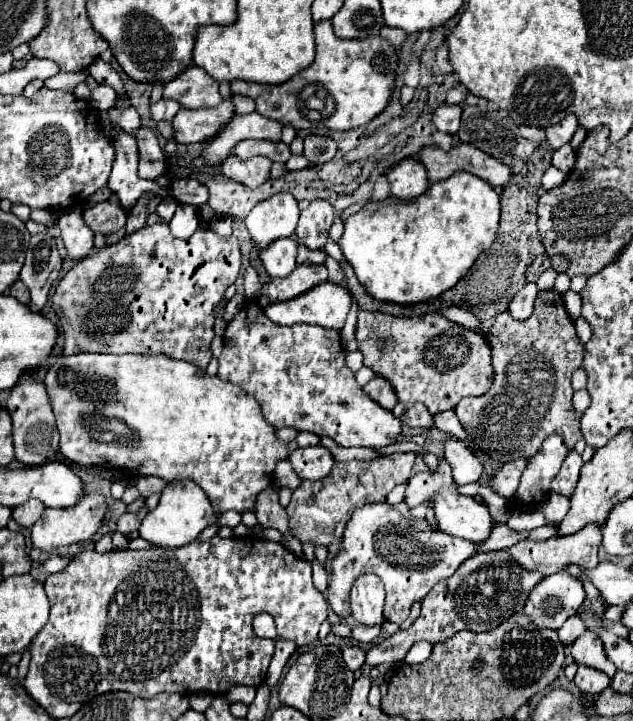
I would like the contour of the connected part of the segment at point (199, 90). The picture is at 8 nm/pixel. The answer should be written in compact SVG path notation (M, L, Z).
M190 65L186 71L168 81L164 85L164 97L180 101L186 109L210 109L224 101L218 91L218 83L196 65Z

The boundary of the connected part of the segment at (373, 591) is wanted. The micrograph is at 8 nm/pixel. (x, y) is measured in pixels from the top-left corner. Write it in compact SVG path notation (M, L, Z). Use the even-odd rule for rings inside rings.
M374 573L356 579L350 591L350 615L362 625L382 625L384 605L384 585Z

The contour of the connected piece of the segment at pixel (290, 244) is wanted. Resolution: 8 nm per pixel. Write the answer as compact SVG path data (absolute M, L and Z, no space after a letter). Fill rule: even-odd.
M288 237L272 241L266 249L258 249L270 277L286 277L296 267L296 243Z

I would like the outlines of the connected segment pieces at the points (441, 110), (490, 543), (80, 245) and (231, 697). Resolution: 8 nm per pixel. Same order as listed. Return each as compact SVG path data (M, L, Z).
M442 105L434 111L432 115L432 123L438 131L444 131L444 133L450 133L454 135L460 127L460 105Z
M494 523L494 529L492 529L492 533L490 533L490 537L486 539L486 541L482 541L482 543L478 543L478 549L476 549L476 553L490 553L490 551L498 551L498 549L506 549L506 547L510 547L510 545L514 545L514 543L518 543L520 539L524 539L526 537L526 533L516 533L516 531L512 531L506 523Z
M68 209L58 219L60 237L64 241L70 259L78 261L86 257L94 247L94 233L84 225L80 209Z
M234 685L234 689L230 689L230 693L226 693L228 703L244 703L250 705L254 701L256 689L254 687L246 687L246 685Z

